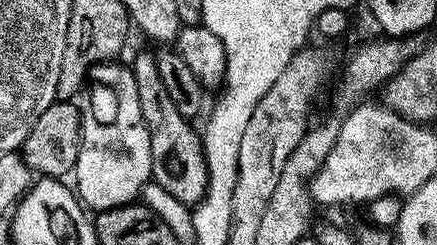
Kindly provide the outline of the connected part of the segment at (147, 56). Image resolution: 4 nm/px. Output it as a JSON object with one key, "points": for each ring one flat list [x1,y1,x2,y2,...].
{"points":[[153,49,140,51,132,61,132,69,140,96,140,108,150,137,150,173,153,181,158,182,160,188,172,192,176,200,193,208,201,202,208,188,208,168,206,154,202,150,202,134,194,131,195,123,186,117,183,107,176,105,172,96,168,96,168,88,164,88,164,80,160,78,158,59]]}

